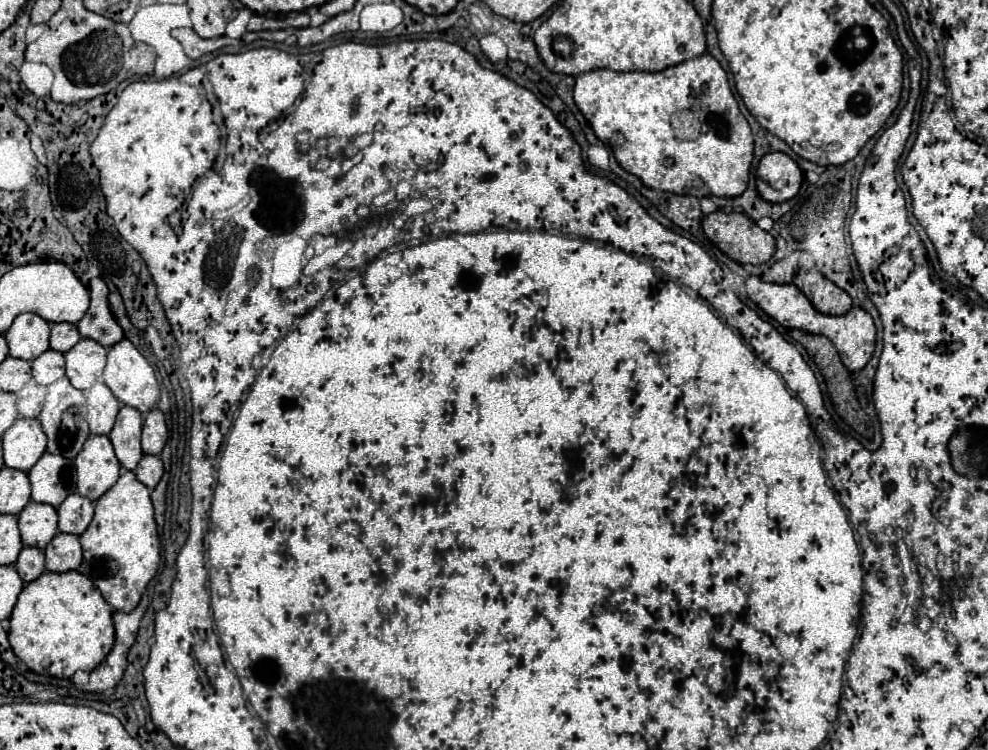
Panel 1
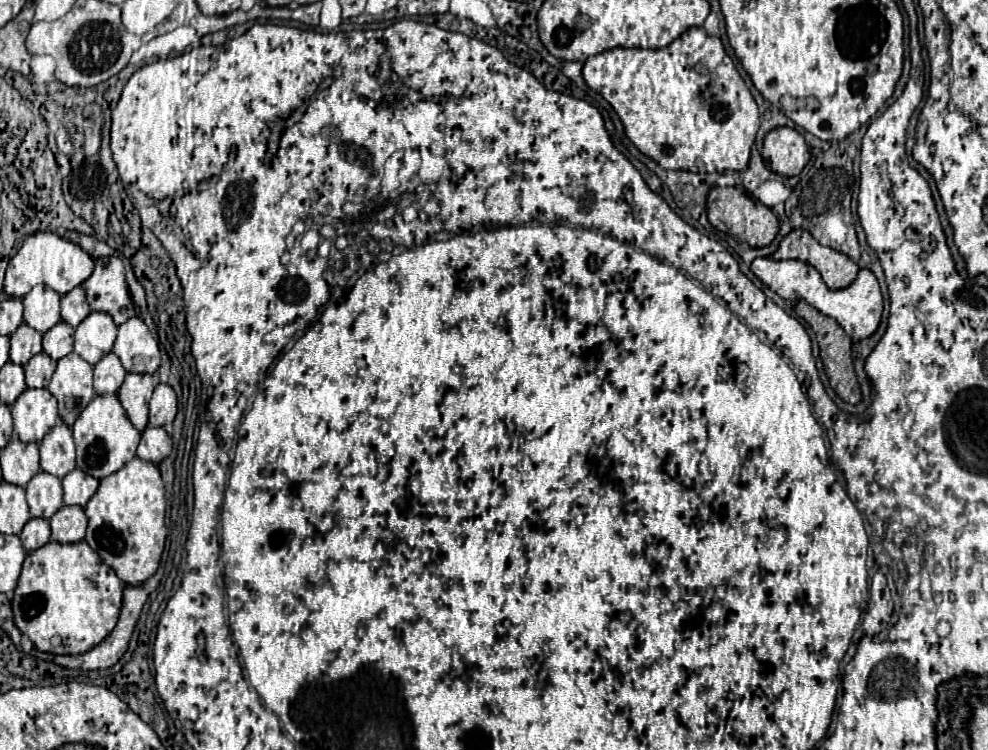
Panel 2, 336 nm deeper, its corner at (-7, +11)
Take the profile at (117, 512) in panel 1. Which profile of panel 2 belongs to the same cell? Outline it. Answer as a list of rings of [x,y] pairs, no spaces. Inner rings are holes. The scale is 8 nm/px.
[[[140,458],[130,460],[124,468],[100,480],[98,492],[84,510],[88,516],[86,542],[122,582],[128,586],[140,586],[150,576],[154,576],[160,566],[168,534],[164,524],[164,484],[156,464],[144,462]]]

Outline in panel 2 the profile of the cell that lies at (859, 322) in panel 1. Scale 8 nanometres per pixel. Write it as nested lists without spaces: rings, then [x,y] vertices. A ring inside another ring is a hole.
[[[756,258],[752,262],[752,272],[770,290],[774,290],[780,298],[806,300],[810,306],[814,306],[822,314],[834,318],[854,342],[870,338],[878,330],[878,324],[882,318],[882,294],[880,294],[880,286],[876,282],[876,276],[870,270],[860,270],[856,280],[844,290],[828,290],[828,286],[822,282],[820,272],[814,266],[798,262],[798,260]]]

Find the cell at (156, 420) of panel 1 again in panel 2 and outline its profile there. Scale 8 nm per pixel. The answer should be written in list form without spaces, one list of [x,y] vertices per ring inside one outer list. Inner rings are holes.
[[[158,384],[150,400],[150,426],[170,428],[176,416],[176,394],[170,386]]]

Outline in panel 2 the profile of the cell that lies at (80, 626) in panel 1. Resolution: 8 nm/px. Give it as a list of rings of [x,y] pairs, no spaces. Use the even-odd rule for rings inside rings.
[[[48,542],[28,554],[14,590],[14,624],[34,646],[50,654],[84,654],[116,626],[122,608],[122,582],[86,544]]]

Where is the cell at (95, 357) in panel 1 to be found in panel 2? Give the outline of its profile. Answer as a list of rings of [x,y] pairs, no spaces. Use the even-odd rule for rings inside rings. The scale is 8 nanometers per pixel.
[[[90,312],[88,318],[76,328],[74,352],[94,366],[106,354],[112,352],[114,340],[116,340],[116,324],[112,322],[110,314]]]

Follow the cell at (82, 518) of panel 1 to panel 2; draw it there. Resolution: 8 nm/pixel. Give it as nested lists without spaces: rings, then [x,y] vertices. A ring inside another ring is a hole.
[[[76,468],[70,474],[66,474],[62,486],[64,486],[64,504],[84,508],[90,502],[90,498],[96,494],[98,480],[88,474],[82,474],[82,470]]]

